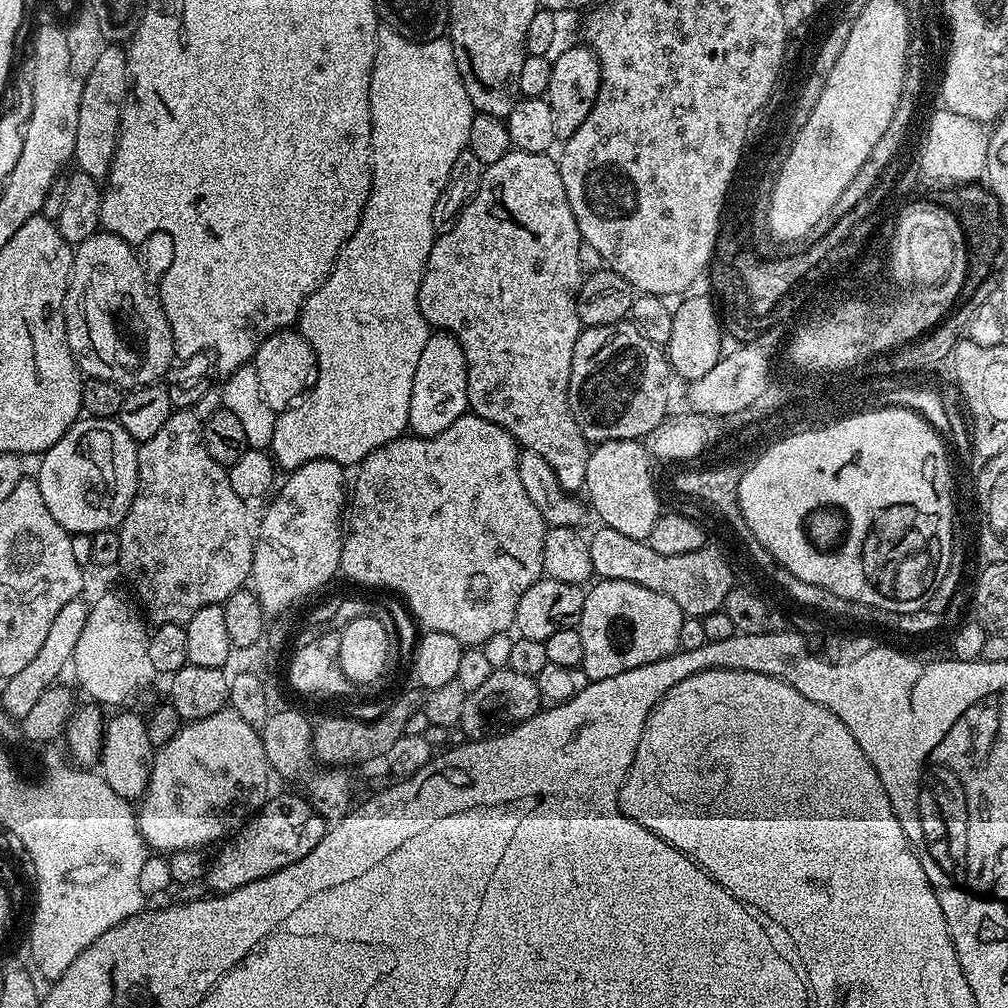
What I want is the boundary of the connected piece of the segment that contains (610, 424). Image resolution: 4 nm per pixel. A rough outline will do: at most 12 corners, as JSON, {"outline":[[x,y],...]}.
{"outline":[[627,319],[581,331],[568,405],[585,440],[668,415],[665,349]]}

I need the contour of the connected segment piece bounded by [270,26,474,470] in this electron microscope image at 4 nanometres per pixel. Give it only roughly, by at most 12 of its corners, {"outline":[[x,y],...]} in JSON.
{"outline":[[377,27],[372,189],[306,298],[270,455],[408,428],[434,202],[474,115],[451,39]]}

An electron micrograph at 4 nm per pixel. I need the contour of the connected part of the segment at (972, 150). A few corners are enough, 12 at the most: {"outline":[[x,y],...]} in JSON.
{"outline":[[941,107],[921,177],[970,184],[986,172],[985,125]]}

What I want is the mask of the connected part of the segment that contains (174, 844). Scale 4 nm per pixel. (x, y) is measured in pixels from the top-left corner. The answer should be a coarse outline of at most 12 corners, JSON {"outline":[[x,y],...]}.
{"outline":[[230,706],[152,757],[145,844],[227,841],[268,799],[258,729]]}

